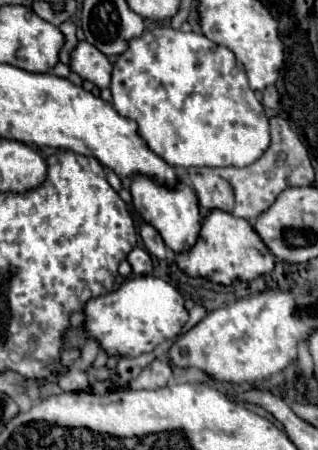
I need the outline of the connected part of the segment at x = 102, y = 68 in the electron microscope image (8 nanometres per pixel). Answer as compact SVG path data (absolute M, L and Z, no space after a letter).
M80 40L70 54L70 70L80 78L94 82L98 88L110 86L110 68L112 64L108 58L84 40Z

